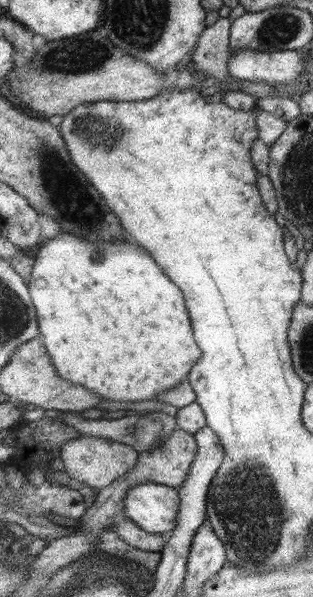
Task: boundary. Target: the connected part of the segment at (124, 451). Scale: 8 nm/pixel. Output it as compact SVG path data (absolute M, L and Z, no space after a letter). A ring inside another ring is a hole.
M86 435L67 441L61 448L59 458L70 479L75 479L93 489L109 487L113 481L129 472L136 464L139 449L135 446L120 444L107 439L89 437Z

